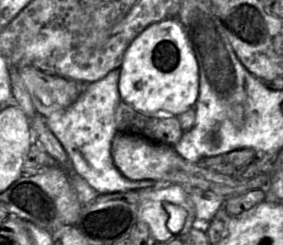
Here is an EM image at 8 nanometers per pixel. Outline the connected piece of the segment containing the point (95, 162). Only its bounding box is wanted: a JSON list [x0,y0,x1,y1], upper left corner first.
[46,68,152,194]

